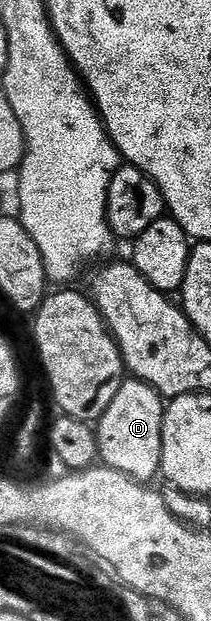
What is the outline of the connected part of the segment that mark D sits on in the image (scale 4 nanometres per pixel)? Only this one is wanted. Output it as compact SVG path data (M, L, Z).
M126 379L115 398L111 398L111 406L107 406L95 424L100 463L127 474L132 480L153 482L153 479L158 479L163 450L165 405L166 401L154 390L152 384Z

